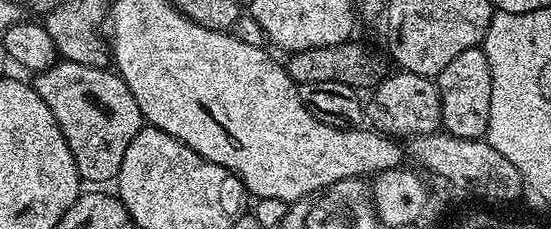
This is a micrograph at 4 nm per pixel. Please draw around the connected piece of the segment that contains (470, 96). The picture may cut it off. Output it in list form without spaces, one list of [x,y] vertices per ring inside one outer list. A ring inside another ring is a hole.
[[[481,48],[460,52],[435,78],[441,97],[442,127],[456,138],[486,137],[491,112],[491,69]]]

